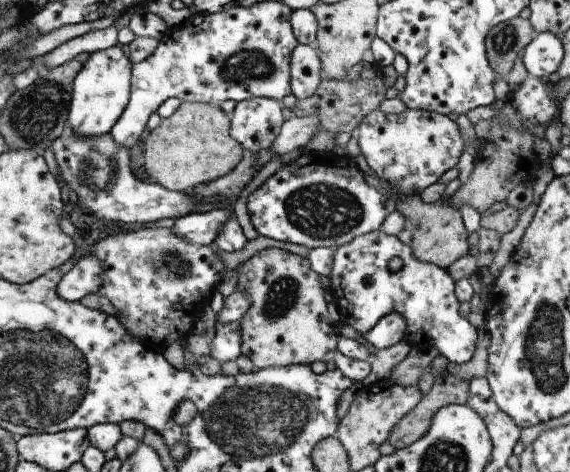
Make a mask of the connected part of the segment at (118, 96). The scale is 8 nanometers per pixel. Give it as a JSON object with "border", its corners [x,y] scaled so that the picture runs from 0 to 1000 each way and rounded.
{"border":[[[209,97],[160,112],[126,178],[118,273],[147,290],[191,282],[228,210],[230,150],[232,131]]]}

